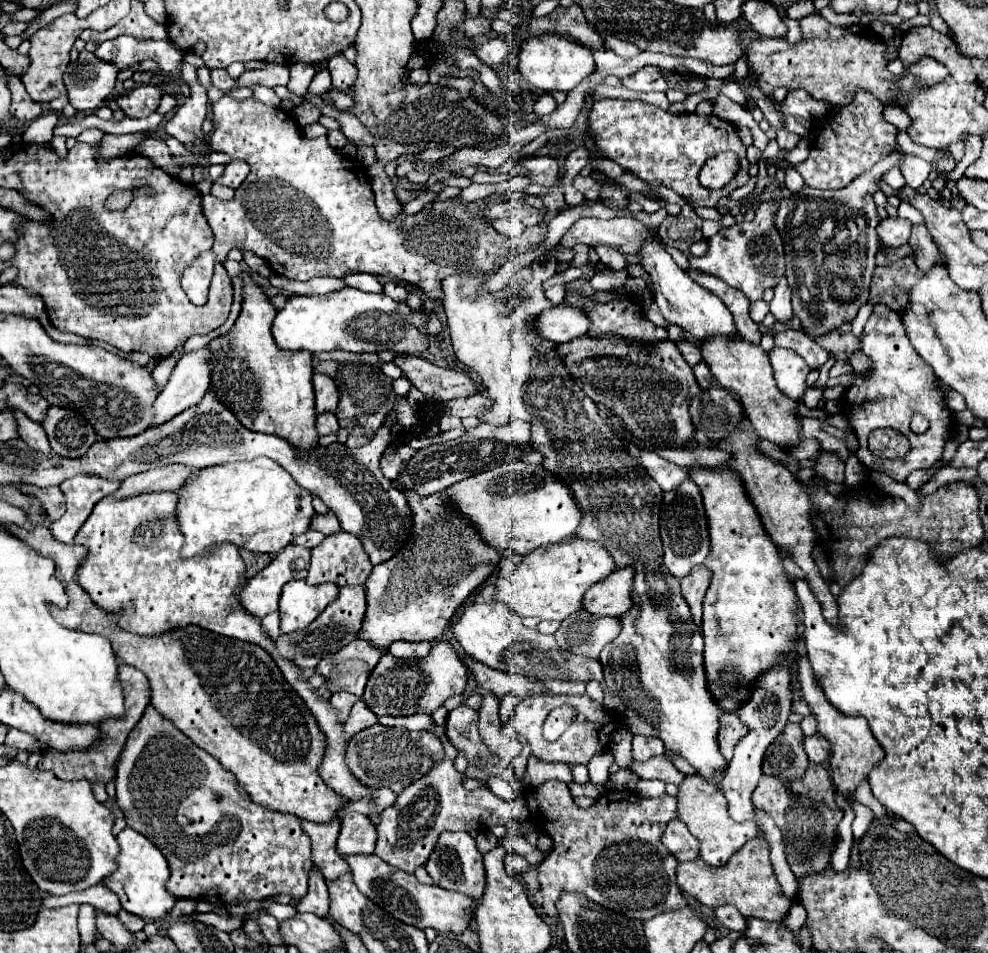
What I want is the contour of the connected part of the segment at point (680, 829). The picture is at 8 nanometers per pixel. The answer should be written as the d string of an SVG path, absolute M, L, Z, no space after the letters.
M674 818L668 822L668 828L664 832L662 842L668 848L668 852L676 856L678 862L696 860L700 856L698 840L690 834L690 830L686 828L686 824L680 818Z

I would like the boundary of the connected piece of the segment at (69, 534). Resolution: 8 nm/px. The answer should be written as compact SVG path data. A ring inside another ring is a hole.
M90 474L74 476L74 478L62 482L60 490L66 496L66 514L60 520L50 524L52 536L62 544L72 544L76 532L86 522L86 518L90 516L96 502L114 494L114 490L118 486L120 486L120 482L104 480L100 476L96 478Z

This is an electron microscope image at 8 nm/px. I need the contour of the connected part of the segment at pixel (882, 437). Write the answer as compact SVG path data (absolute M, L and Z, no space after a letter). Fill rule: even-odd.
M880 428L870 434L870 452L878 458L900 460L908 454L908 450L910 450L908 438L896 430Z

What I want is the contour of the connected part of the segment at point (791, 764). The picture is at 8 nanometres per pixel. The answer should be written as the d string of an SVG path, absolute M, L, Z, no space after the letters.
M788 722L784 732L768 748L762 770L768 776L794 780L804 774L808 764L810 760L804 754L804 734L798 724Z

